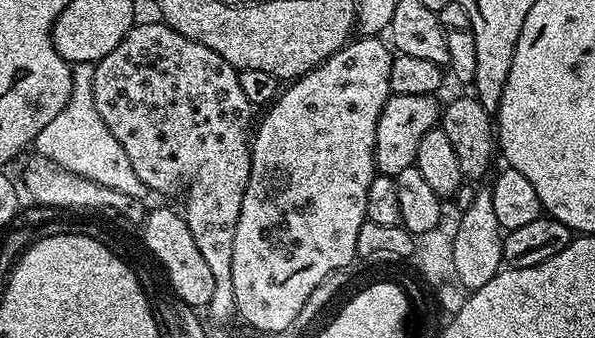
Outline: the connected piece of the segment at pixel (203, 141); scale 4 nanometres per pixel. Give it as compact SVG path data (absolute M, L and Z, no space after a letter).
M153 20L146 21L143 25L142 22L136 23L128 31L128 35L124 35L124 39L120 39L120 43L116 43L116 47L108 51L108 55L104 55L104 59L96 62L92 79L92 95L96 103L96 111L100 111L100 119L104 119L108 131L112 131L112 135L116 135L116 140L120 142L120 147L124 147L124 155L128 155L128 159L132 162L132 171L140 175L140 183L144 183L147 190L154 192L155 189L158 193L170 193L173 189L186 188L184 216L188 223L188 231L192 231L192 239L196 239L196 247L199 248L204 263L208 263L208 268L212 270L214 286L208 312L214 320L226 321L230 316L233 318L236 313L236 295L232 291L232 243L236 239L236 223L240 223L240 207L250 178L250 150L252 148L250 112L252 112L252 106L248 95L244 95L243 89L240 88L239 70L234 69L224 59L220 59L216 51L204 47L204 43L196 43L180 35L180 31L168 27L161 20Z

